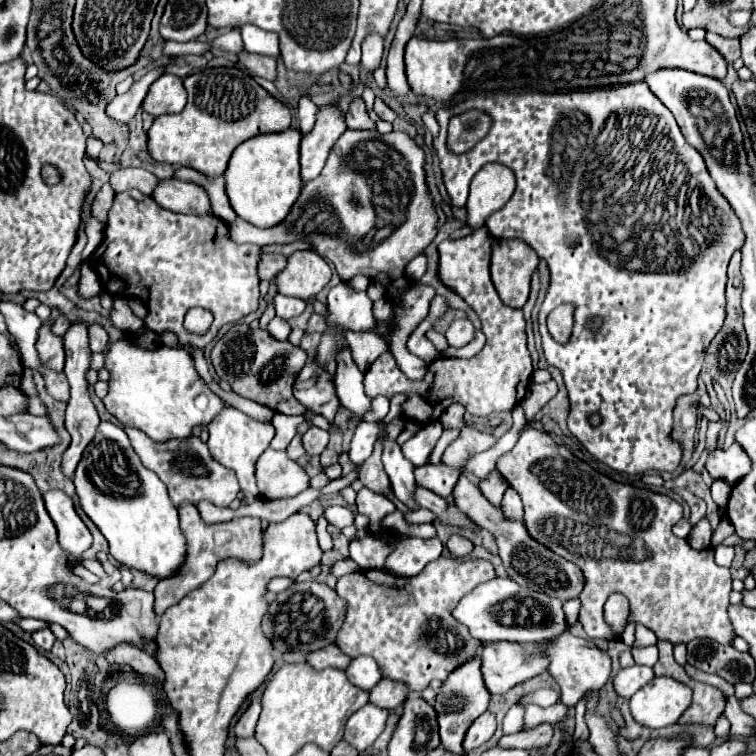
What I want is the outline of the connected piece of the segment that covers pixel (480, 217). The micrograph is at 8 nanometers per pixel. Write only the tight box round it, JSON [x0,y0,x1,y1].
[467,164,515,226]

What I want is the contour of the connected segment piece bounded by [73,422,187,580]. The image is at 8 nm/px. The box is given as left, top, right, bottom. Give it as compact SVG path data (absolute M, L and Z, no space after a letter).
M111 422L99 424L95 438L83 450L73 482L81 508L107 538L111 556L119 564L157 580L179 572L187 554L187 538L181 532L177 508L171 504L167 486L159 476L141 464L121 426Z

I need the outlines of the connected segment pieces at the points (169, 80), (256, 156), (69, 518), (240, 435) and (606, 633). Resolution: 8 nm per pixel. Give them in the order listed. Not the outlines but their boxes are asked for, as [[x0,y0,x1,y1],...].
[[141,72,187,116],[225,128,303,228],[43,490,93,558],[207,408,275,504],[497,426,735,646]]

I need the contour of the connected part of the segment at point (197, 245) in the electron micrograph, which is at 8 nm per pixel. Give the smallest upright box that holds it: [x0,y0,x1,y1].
[91,190,261,348]

